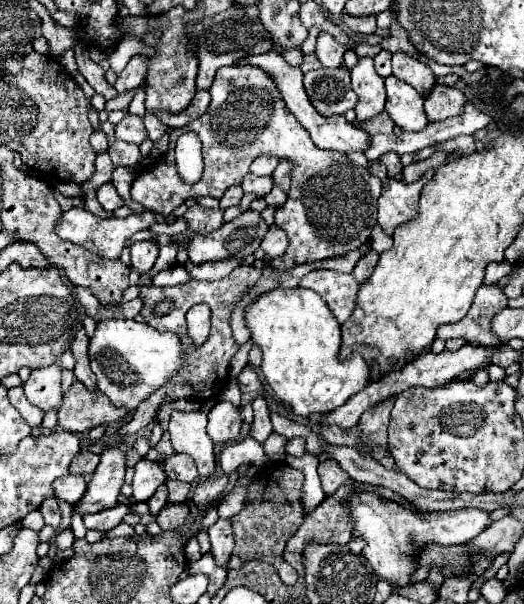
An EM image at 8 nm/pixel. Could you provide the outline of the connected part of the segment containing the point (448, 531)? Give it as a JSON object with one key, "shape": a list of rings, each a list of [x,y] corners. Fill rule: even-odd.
{"shape":[[[372,492],[354,494],[350,502],[350,512],[354,518],[352,534],[358,534],[368,542],[364,548],[366,560],[372,564],[372,568],[382,580],[390,582],[392,588],[406,588],[416,582],[412,574],[420,568],[416,556],[422,552],[422,546],[464,544],[476,538],[490,524],[490,514],[484,510],[466,508],[466,510],[452,510],[452,512],[420,514],[416,510],[404,508],[394,500],[386,500]]]}

